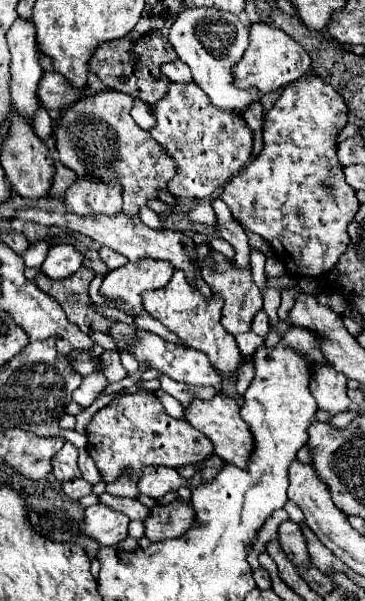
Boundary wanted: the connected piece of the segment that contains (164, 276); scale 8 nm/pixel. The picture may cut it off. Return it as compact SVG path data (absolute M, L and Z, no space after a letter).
M143 258L143 262L127 262L125 266L117 268L117 270L111 270L105 278L103 278L103 286L101 286L101 292L113 300L125 300L133 310L135 310L135 322L137 326L141 326L143 330L149 330L157 336L163 336L165 340L177 344L177 346L183 346L183 340L175 338L175 334L171 334L163 324L159 324L155 318L151 318L145 310L143 310L143 304L141 304L141 294L147 290L147 288L163 288L167 286L167 282L171 280L175 268L173 266L167 266L167 262L151 262L151 258Z

